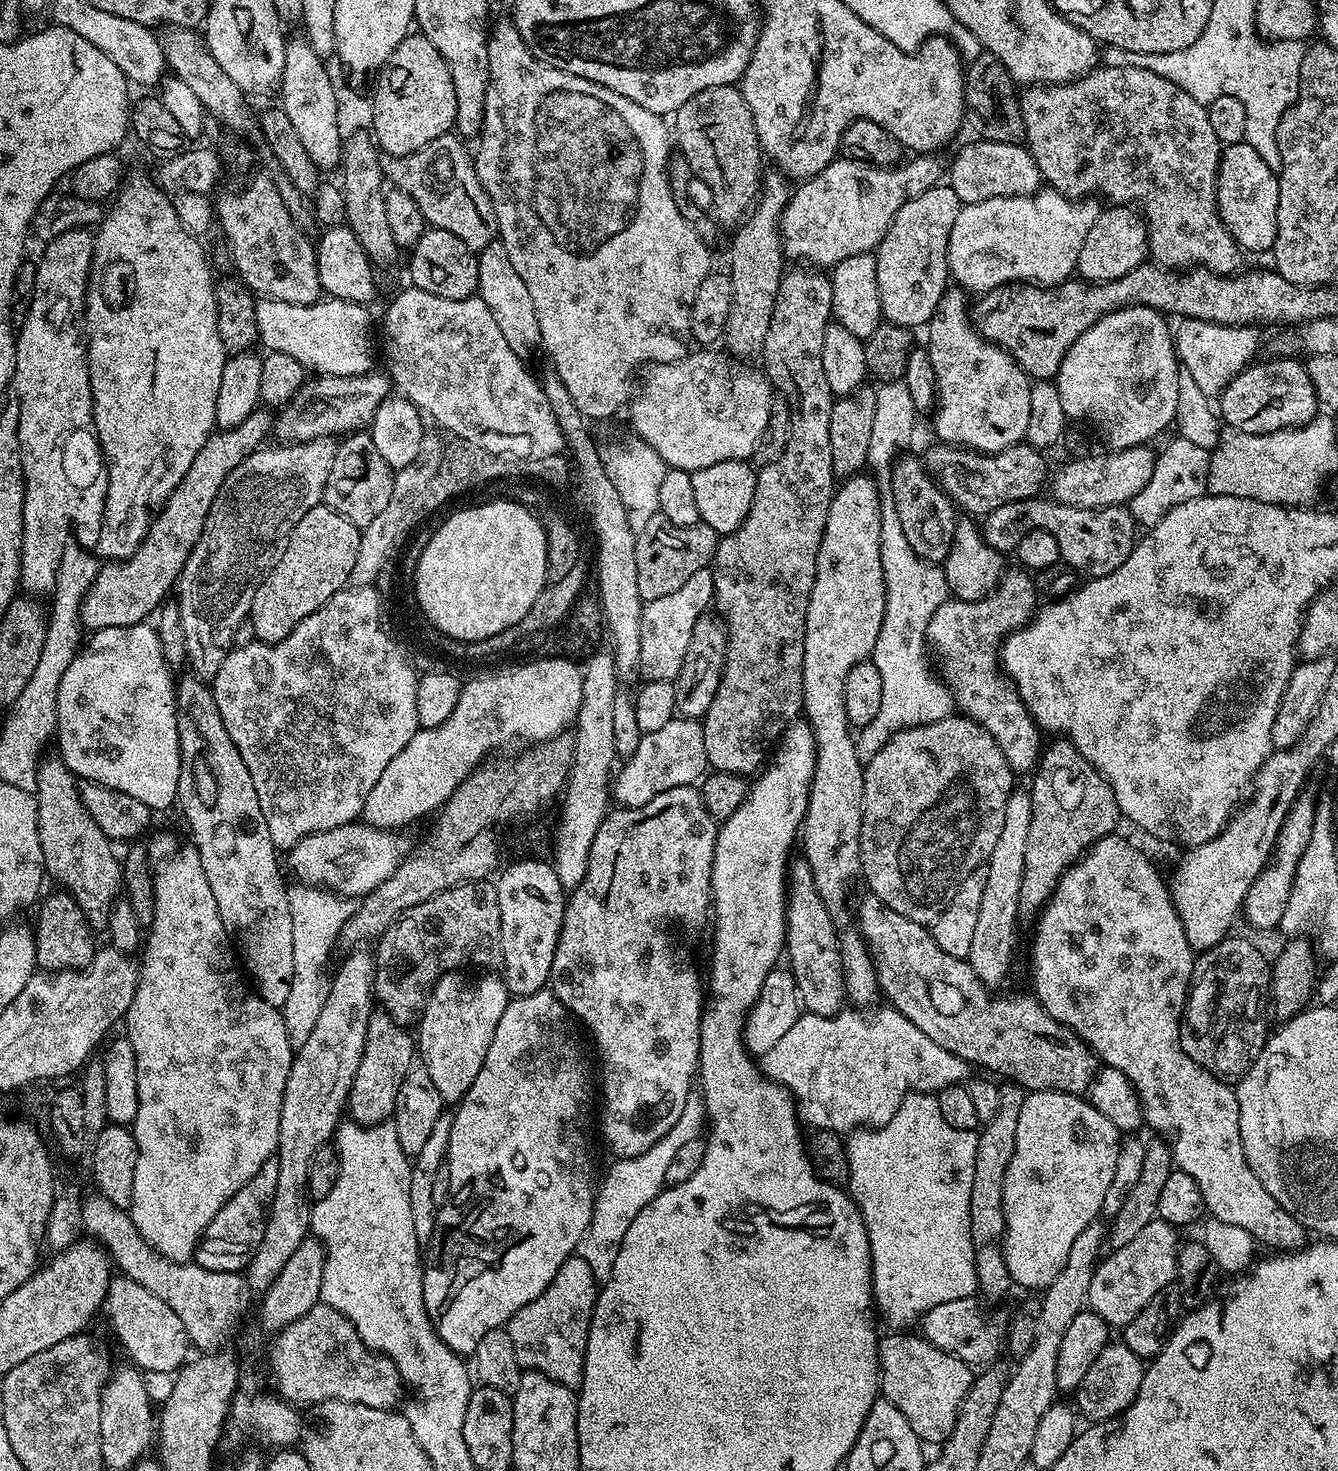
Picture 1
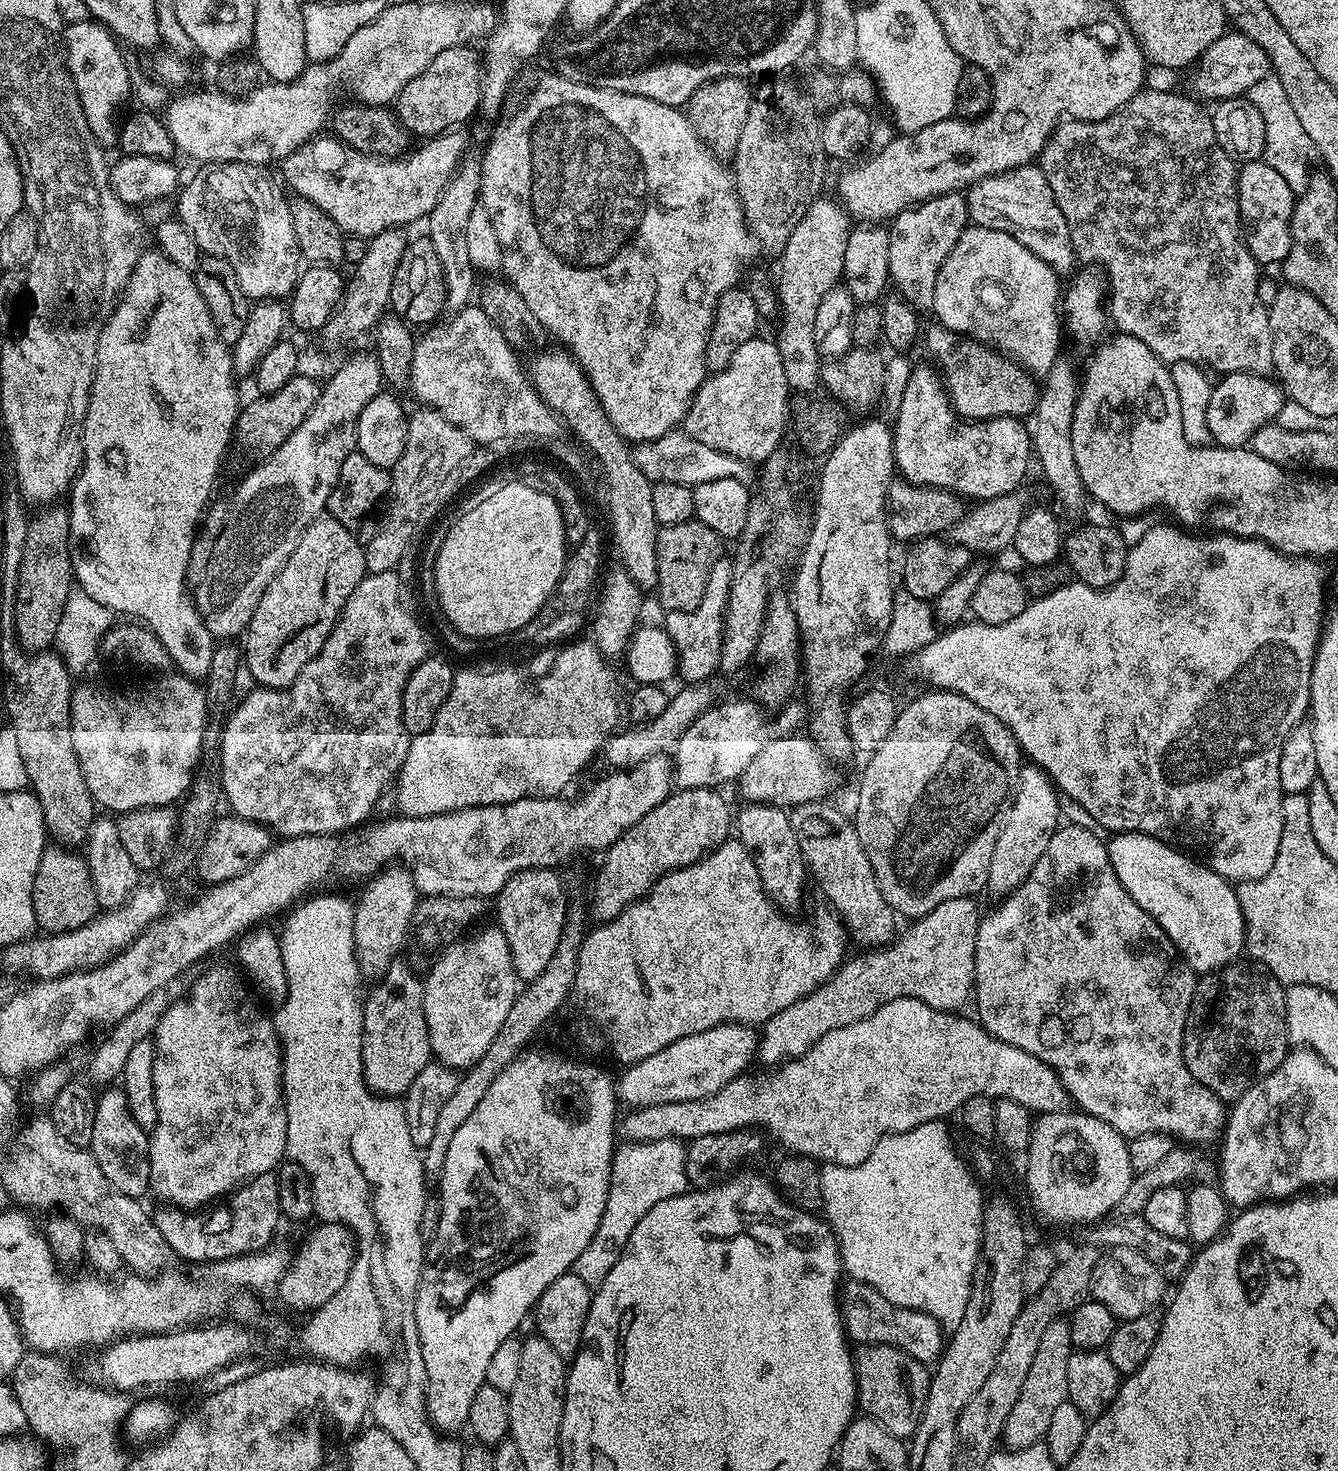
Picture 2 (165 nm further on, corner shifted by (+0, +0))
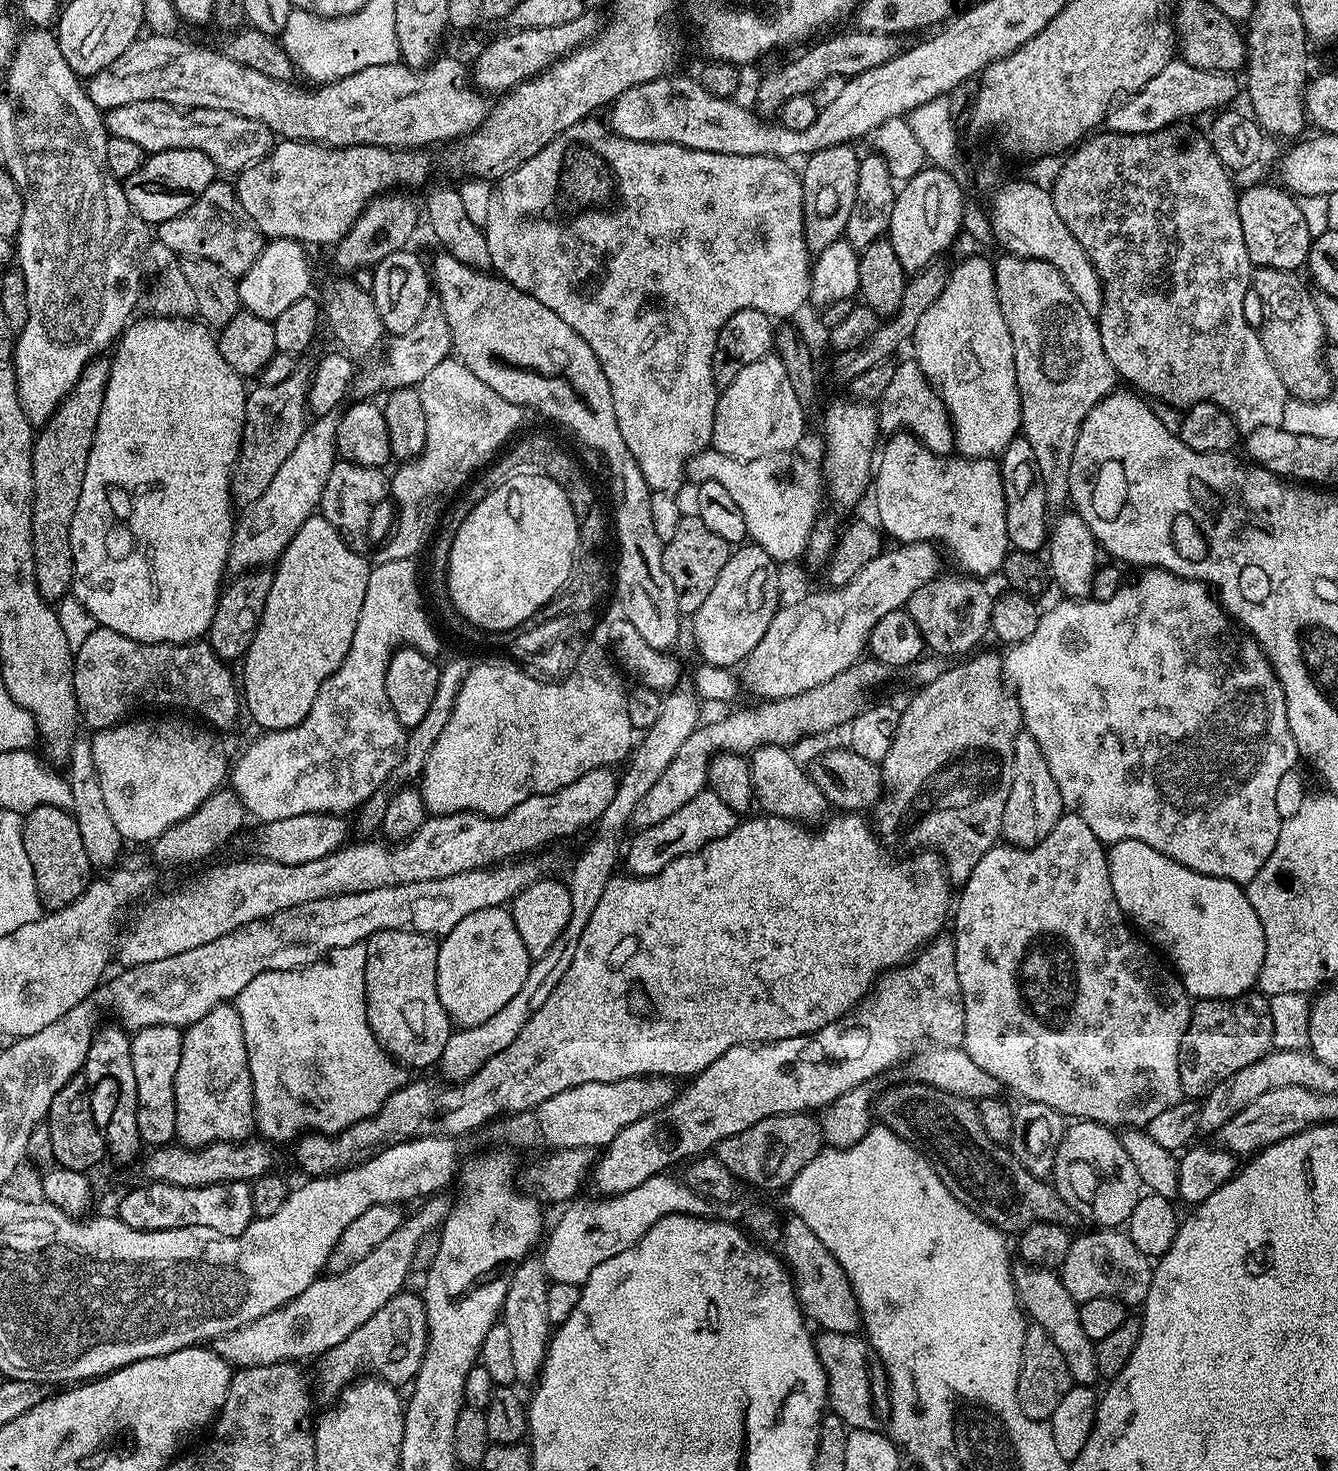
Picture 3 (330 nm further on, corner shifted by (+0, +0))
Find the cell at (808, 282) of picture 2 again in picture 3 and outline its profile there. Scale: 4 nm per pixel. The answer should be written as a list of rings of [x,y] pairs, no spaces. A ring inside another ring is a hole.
[[[851,143],[826,146],[812,153],[803,161],[802,168],[802,206],[804,207],[804,237],[809,253],[821,252],[830,242],[841,239],[846,230],[846,222],[850,218],[850,210],[854,206],[854,194],[858,194],[858,166],[860,156]]]

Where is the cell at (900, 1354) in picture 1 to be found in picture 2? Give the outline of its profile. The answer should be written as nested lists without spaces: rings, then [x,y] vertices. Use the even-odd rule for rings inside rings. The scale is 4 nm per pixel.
[[[862,1344],[855,1349],[856,1399],[869,1417],[879,1420],[891,1436],[910,1438],[916,1433],[928,1397],[929,1369],[910,1354],[885,1344]]]

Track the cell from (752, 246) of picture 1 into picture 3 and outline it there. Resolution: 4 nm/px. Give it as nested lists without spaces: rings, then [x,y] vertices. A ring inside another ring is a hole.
[[[855,30],[856,32],[842,32],[828,38],[800,56],[792,59],[789,64],[781,66],[777,72],[764,76],[756,88],[756,104],[754,108],[761,117],[771,117],[790,98],[803,96],[809,90],[816,88],[826,78],[847,73],[849,70],[863,70],[873,68],[888,61],[895,55],[898,45],[893,35],[885,33]]]

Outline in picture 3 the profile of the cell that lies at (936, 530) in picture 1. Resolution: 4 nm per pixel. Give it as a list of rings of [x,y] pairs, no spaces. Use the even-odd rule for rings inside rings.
[[[941,574],[936,579],[918,586],[918,590],[910,594],[906,605],[910,618],[914,618],[922,634],[927,651],[940,658],[960,658],[971,653],[975,649],[972,647],[990,632],[994,596],[993,593],[988,593],[988,588],[984,585],[987,583],[975,576],[955,575]]]

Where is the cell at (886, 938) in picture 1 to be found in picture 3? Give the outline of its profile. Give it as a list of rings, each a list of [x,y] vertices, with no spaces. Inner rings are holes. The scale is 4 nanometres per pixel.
[[[761,744],[750,753],[748,773],[752,779],[755,803],[761,804],[765,808],[761,809],[769,816],[785,816],[788,820],[797,822],[819,821],[829,811],[829,802],[815,779],[809,773],[807,776],[803,766],[788,752],[791,751],[783,744]]]

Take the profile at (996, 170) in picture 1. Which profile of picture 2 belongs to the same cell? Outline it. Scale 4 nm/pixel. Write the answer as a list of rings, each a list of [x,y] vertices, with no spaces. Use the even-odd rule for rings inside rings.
[[[1035,163],[1023,164],[1021,168],[1011,168],[1008,172],[998,172],[993,176],[983,176],[967,189],[966,199],[973,225],[1015,230],[1018,242],[1050,265],[1057,277],[1067,277],[1073,271],[1072,264],[1077,263],[1077,258],[1070,242],[1066,218],[1062,218],[1062,210],[1058,210],[1058,202],[1054,202],[1054,190],[1050,190],[1050,182],[1046,182],[1044,171]]]

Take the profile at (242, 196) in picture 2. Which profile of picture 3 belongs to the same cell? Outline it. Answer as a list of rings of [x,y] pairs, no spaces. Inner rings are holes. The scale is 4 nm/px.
[[[217,178],[192,205],[182,214],[162,222],[154,232],[155,239],[162,246],[170,246],[177,254],[201,256],[226,270],[226,274],[237,278],[244,276],[263,250],[266,240],[252,221],[240,213],[236,200],[236,189],[231,183],[223,184]]]

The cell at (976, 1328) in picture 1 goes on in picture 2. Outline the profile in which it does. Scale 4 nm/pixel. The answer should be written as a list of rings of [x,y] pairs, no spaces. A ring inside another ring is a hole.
[[[849,1279],[843,1285],[840,1297],[840,1315],[844,1318],[844,1331],[849,1341],[857,1345],[885,1344],[894,1346],[925,1366],[932,1366],[939,1361],[946,1347],[946,1332],[936,1319],[922,1310],[903,1308],[886,1298],[869,1284],[860,1280]]]

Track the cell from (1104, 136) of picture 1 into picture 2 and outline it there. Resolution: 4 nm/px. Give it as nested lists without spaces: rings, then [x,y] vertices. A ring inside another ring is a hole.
[[[1145,86],[1140,89],[1140,92],[1134,94],[1119,112],[1107,116],[1104,120],[1093,122],[1065,119],[1056,125],[1052,137],[1041,150],[1038,167],[1044,171],[1046,182],[1050,182],[1050,190],[1054,190],[1054,202],[1058,202],[1058,210],[1062,210],[1062,218],[1066,218],[1066,226],[1070,230],[1070,242],[1076,253],[1077,261],[1084,266],[1101,264],[1104,267],[1106,316],[1111,323],[1112,320],[1116,323],[1117,333],[1138,338],[1138,342],[1146,342],[1146,346],[1154,350],[1158,359],[1169,366],[1179,360],[1185,360],[1199,366],[1209,364],[1216,374],[1230,372],[1268,374],[1273,371],[1272,331],[1268,309],[1258,298],[1262,268],[1245,246],[1240,226],[1240,207],[1236,201],[1238,168],[1232,157],[1226,154],[1226,150],[1218,146],[1218,138],[1214,138],[1211,115],[1207,111],[1203,112],[1199,108],[1201,105],[1191,95],[1188,96],[1179,96],[1176,92],[1163,92],[1160,88]]]

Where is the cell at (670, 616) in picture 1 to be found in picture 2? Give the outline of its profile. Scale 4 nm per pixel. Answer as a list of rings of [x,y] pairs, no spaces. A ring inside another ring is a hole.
[[[722,558],[714,562],[714,570],[710,570],[710,582],[706,582],[706,594],[702,594],[702,602],[689,612],[669,612],[663,618],[662,627],[672,640],[676,649],[678,672],[688,682],[704,682],[708,676],[717,675],[720,666],[720,651],[724,637],[724,607],[728,601],[728,587],[732,577],[732,561]]]

